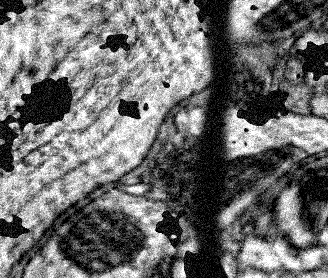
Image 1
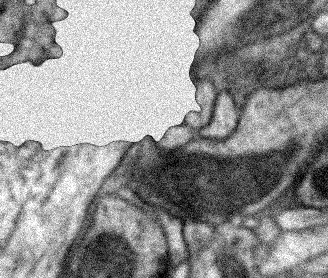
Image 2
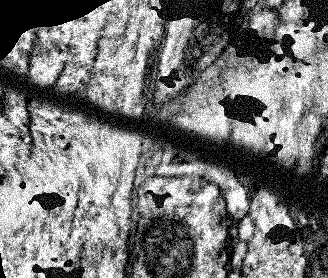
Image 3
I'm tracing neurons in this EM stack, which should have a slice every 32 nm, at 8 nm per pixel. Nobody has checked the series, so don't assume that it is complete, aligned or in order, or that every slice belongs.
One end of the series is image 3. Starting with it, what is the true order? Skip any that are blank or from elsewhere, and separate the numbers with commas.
3, 2, 1

